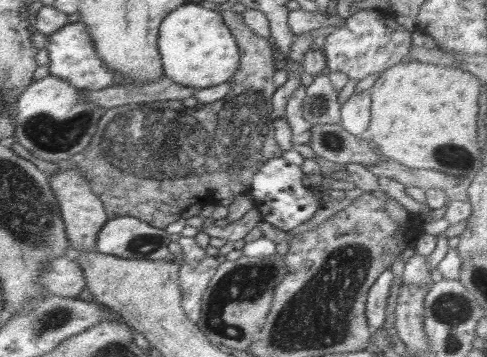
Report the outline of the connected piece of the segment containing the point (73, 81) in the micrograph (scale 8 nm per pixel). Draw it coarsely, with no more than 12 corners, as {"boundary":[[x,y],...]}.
{"boundary":[[86,25],[49,36],[49,75],[80,90],[120,85]]}

